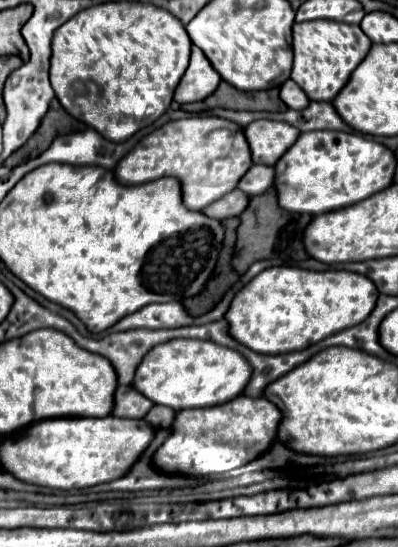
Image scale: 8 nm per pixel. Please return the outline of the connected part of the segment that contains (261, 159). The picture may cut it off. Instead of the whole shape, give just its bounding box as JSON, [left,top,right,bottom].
[246,121,300,165]

